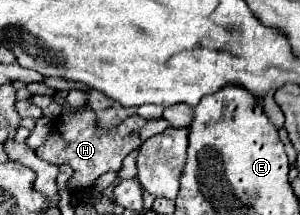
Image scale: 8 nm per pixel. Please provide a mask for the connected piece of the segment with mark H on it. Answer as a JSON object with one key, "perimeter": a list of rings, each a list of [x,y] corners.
{"perimeter":[[[88,106],[80,108],[78,114],[68,114],[62,120],[56,120],[52,124],[52,130],[46,138],[46,142],[36,148],[36,156],[42,160],[48,160],[50,164],[68,164],[74,174],[72,178],[66,182],[66,188],[78,196],[84,190],[88,190],[102,174],[112,172],[112,170],[120,170],[122,168],[122,160],[132,152],[140,148],[140,128],[146,124],[146,120],[142,120],[138,114],[132,114],[130,118],[126,118],[120,126],[112,128],[112,130],[100,130],[96,126],[94,118],[88,118]]]}

